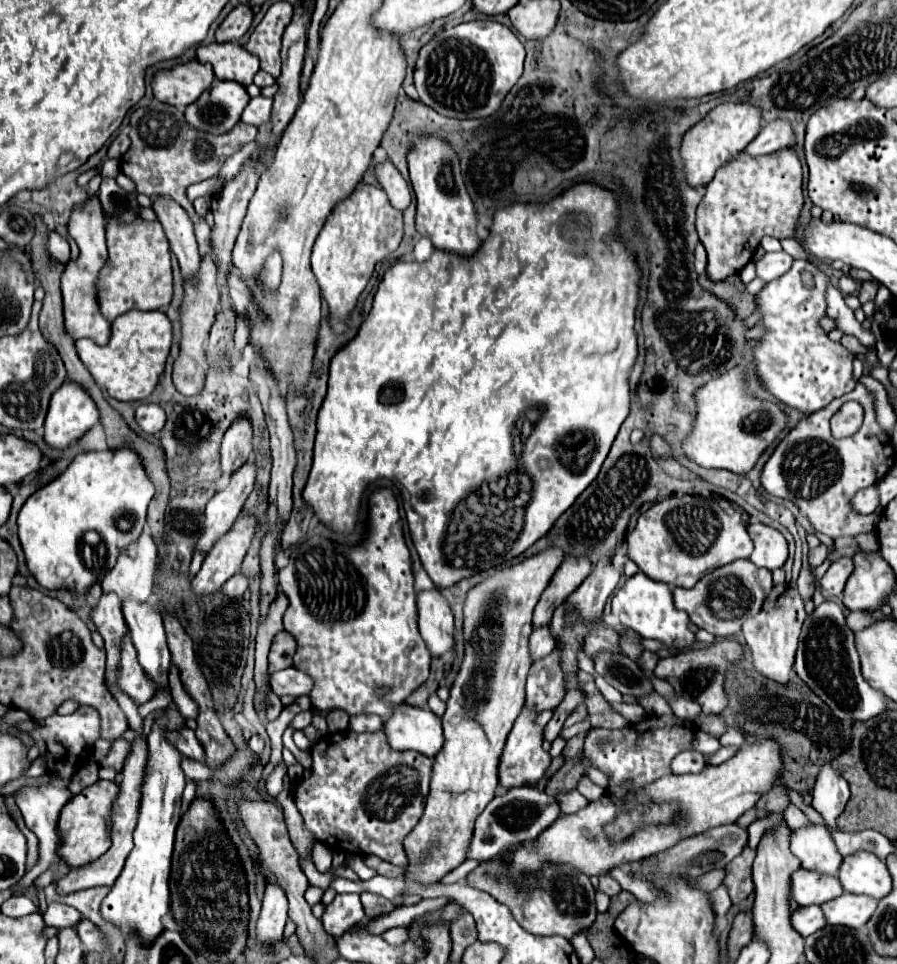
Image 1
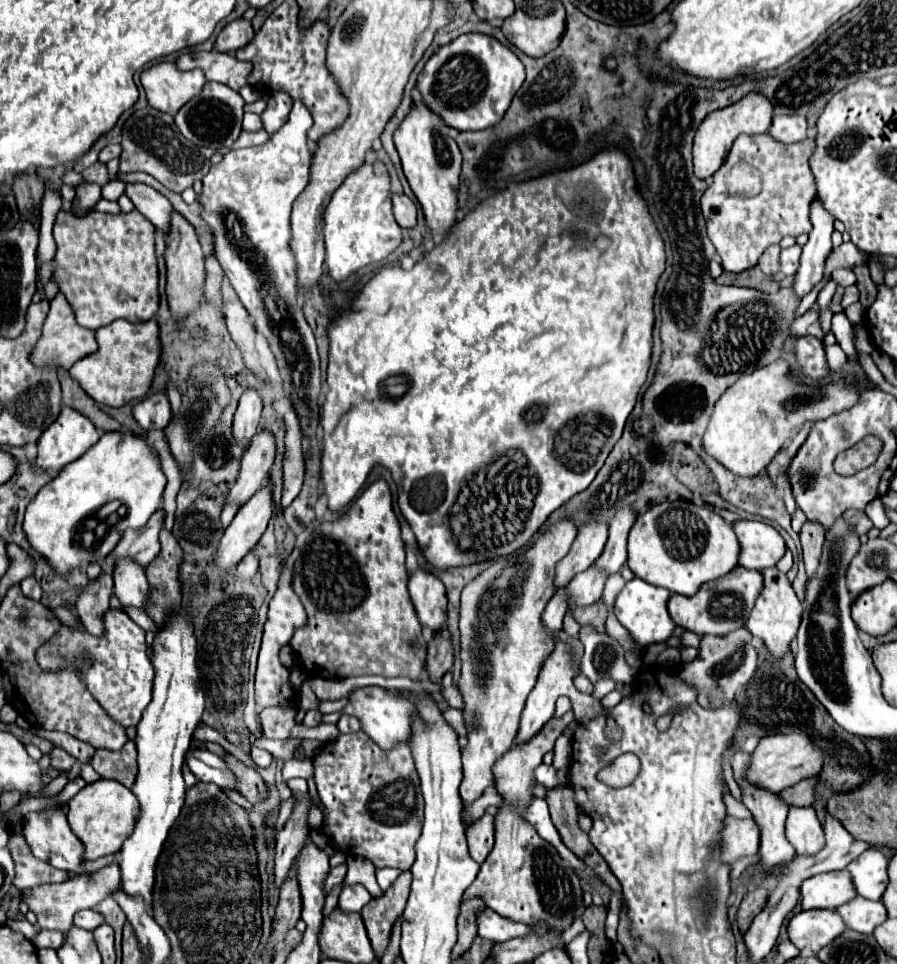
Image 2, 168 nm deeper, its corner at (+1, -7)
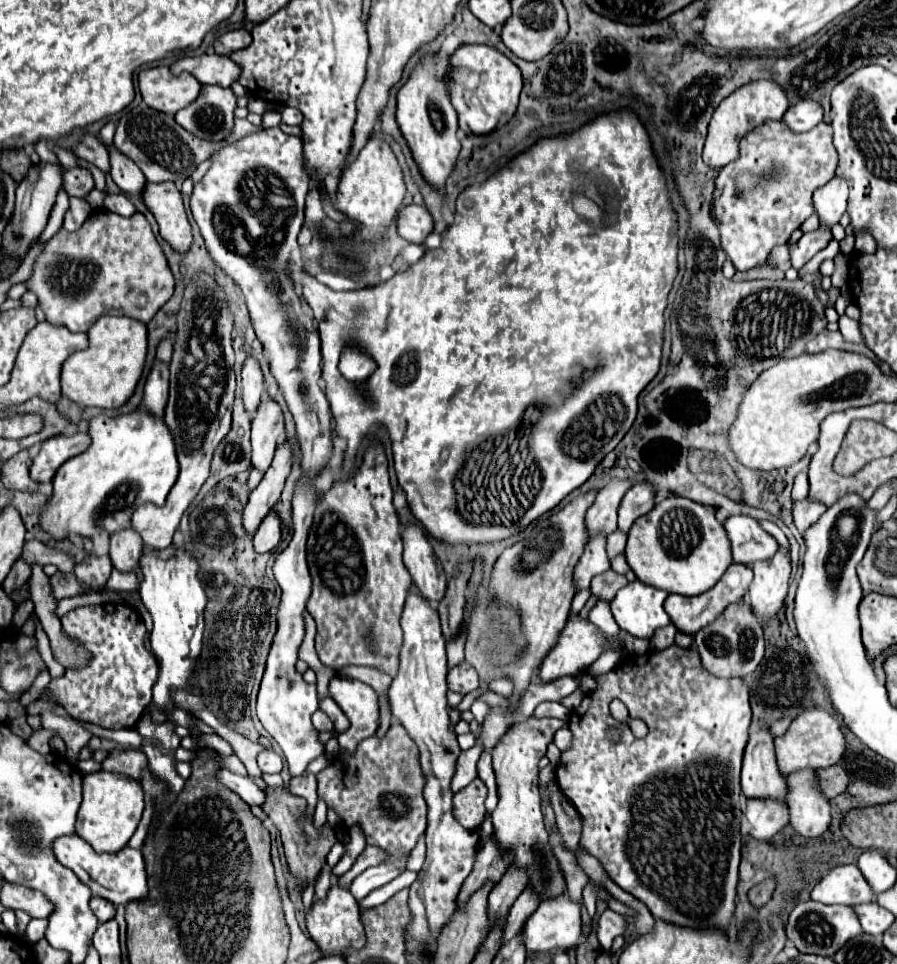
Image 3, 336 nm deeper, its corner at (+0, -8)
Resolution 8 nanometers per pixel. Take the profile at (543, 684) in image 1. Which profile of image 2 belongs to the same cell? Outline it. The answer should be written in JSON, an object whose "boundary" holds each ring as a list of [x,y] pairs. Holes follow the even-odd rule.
{"boundary":[[[591,564],[591,568],[587,572],[581,572],[579,576],[575,576],[569,586],[571,588],[569,610],[573,610],[575,606],[587,606],[587,604],[599,600],[599,596],[603,594],[603,586],[605,586],[603,572],[599,572],[599,568],[595,568],[595,564]]]}

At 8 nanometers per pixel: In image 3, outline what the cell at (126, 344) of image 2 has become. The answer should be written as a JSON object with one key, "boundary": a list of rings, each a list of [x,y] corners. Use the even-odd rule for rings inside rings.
{"boundary":[[[100,317],[92,325],[90,347],[68,357],[62,369],[62,393],[82,407],[118,409],[132,395],[142,377],[148,353],[148,329],[144,323],[130,317]]]}

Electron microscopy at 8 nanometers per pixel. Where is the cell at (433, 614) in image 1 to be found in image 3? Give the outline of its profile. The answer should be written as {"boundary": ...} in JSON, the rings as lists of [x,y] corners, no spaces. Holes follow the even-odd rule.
{"boundary":[[[408,525],[402,533],[404,565],[414,585],[428,603],[438,603],[446,593],[446,573],[432,551],[432,545],[420,525]]]}

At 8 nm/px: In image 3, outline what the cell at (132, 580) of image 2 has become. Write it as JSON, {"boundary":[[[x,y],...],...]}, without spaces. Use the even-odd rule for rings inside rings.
{"boundary":[[[126,527],[124,533],[116,533],[110,537],[110,559],[114,567],[122,573],[130,573],[140,565],[144,543],[136,533],[132,533],[132,527]]]}

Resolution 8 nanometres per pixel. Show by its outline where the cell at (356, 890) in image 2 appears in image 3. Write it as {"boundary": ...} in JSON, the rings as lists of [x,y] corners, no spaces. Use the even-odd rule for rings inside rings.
{"boundary":[[[400,861],[400,865],[376,865],[376,867],[368,867],[364,873],[360,873],[352,881],[350,893],[360,903],[370,891],[386,885],[388,881],[392,881],[394,877],[398,877],[404,869],[406,869],[406,861]]]}

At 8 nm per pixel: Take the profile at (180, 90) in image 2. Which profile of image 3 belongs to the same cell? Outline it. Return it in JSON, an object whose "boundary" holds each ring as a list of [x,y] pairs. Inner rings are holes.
{"boundary":[[[166,65],[142,69],[138,85],[144,103],[162,113],[178,113],[198,97],[202,87],[190,73],[176,77]]]}

